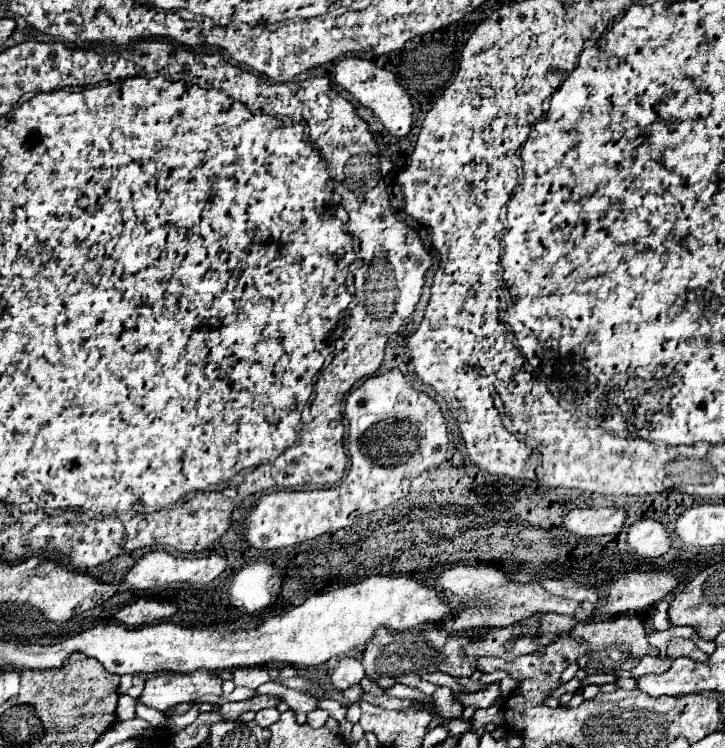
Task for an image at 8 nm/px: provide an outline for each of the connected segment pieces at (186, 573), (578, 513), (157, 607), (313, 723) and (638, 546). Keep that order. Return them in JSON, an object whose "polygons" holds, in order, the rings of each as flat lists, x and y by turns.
{"polygons":[[[155,550,145,554,123,578,121,588,155,588,171,582,189,582,189,584,209,584,227,568,227,560,219,554,209,554,203,558,175,558,165,550]],[[575,508,565,516,565,528,579,536,619,534,627,512,623,508]],[[139,598,137,602,121,608,113,618,129,628,137,628,137,626,153,624,155,620,161,620,161,618,171,618,175,612,177,612,177,606,171,602]],[[319,708,319,710,311,712,311,714,307,714,307,724,309,724,311,728,321,728,321,726,325,726,327,718,329,718,327,710,321,710,321,708]],[[645,518,631,526,627,534,627,544,641,556,663,556,671,548,671,536,661,522]]]}

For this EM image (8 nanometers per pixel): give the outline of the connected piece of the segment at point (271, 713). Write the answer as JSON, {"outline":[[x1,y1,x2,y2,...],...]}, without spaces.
{"outline":[[265,708,265,710,259,710,257,716,255,716,255,722,263,728,269,728,271,724,275,724,279,720,281,712,277,708]]}

